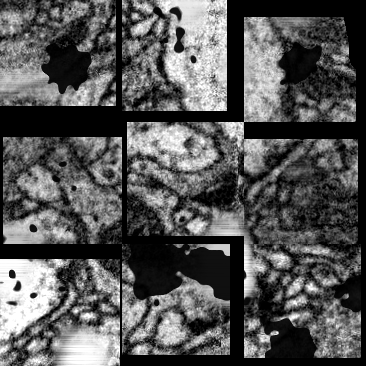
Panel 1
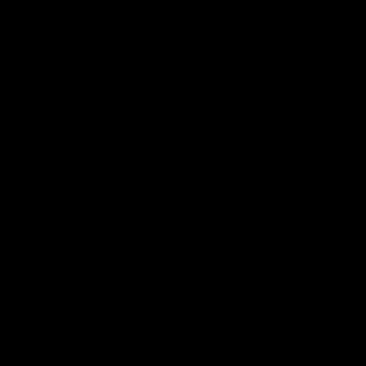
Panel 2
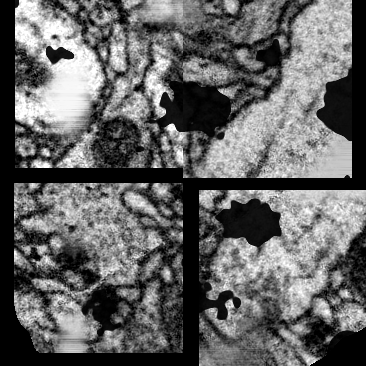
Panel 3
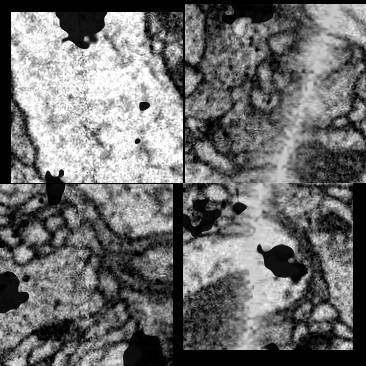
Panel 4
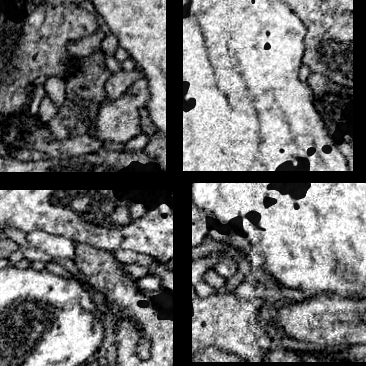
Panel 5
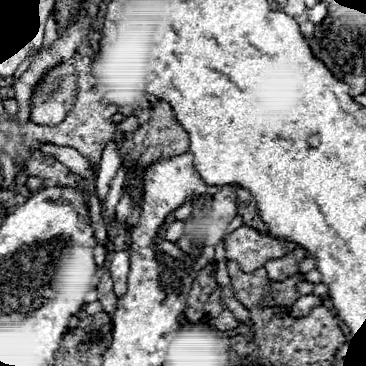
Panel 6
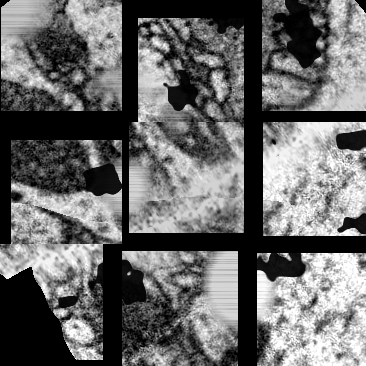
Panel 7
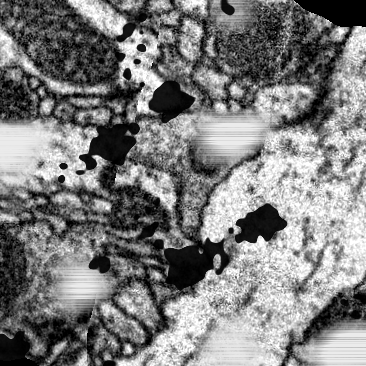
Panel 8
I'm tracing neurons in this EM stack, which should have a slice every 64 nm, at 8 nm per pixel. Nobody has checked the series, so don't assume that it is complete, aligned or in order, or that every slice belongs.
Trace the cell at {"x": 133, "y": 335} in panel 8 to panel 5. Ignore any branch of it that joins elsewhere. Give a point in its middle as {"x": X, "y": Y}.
{"x": 117, "y": 85}

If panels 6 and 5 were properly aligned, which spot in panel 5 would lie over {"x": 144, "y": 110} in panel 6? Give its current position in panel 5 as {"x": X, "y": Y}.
{"x": 233, "y": 276}

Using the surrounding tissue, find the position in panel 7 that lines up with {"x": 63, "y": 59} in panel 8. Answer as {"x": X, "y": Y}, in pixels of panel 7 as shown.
{"x": 55, "y": 144}

